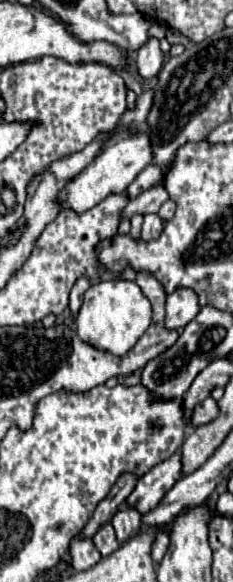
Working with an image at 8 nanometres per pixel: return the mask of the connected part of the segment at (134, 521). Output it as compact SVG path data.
M122 504L120 512L116 512L116 516L112 518L116 540L120 544L126 544L130 538L138 534L140 524L142 524L142 516L134 508L128 508L128 504Z

